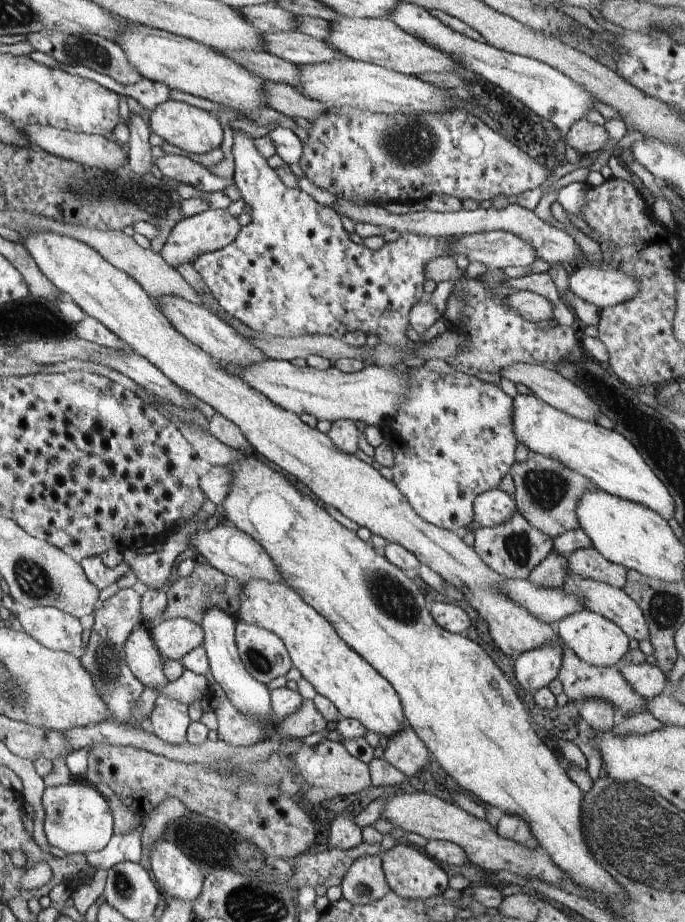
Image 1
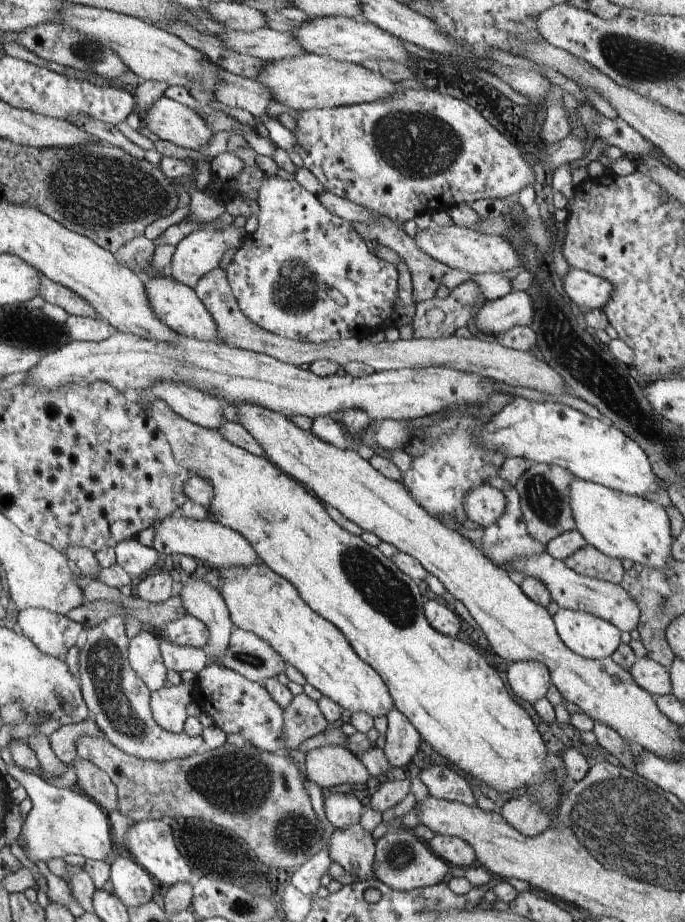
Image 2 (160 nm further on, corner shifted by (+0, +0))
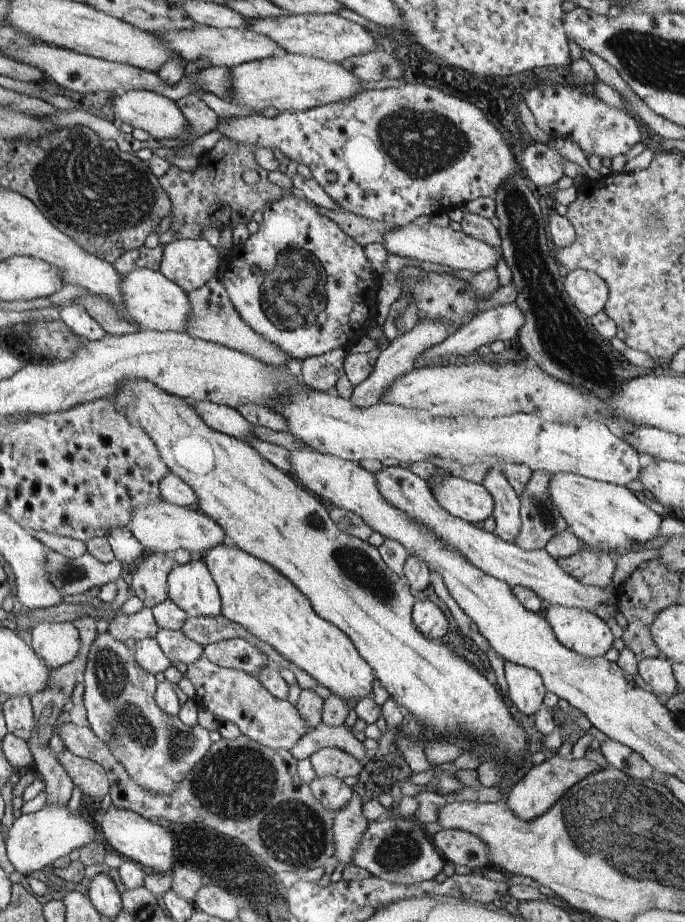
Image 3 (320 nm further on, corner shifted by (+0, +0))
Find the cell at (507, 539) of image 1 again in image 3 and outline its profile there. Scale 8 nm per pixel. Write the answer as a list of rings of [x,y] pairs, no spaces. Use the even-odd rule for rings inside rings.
[[[496,463],[488,466],[488,472],[481,485],[490,493],[494,501],[492,516],[496,527],[493,533],[506,542],[514,543],[521,525],[521,499],[503,473],[504,465]]]

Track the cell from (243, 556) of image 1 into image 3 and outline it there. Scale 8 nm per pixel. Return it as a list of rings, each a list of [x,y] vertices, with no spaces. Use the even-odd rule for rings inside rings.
[[[162,499],[134,507],[128,528],[145,550],[165,552],[171,555],[177,550],[186,549],[190,552],[200,552],[204,556],[206,552],[218,547],[220,543],[228,543],[228,536],[221,526],[204,513],[179,507]]]

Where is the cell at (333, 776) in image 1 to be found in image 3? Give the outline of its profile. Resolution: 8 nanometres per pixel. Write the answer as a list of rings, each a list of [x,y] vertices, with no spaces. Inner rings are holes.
[[[324,747],[309,756],[315,776],[359,776],[364,764],[354,756],[336,748]]]

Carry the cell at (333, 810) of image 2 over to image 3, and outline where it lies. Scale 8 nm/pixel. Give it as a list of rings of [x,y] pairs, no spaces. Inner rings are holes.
[[[326,775],[316,777],[309,782],[313,795],[327,808],[338,812],[348,804],[353,790],[346,785],[344,779]]]

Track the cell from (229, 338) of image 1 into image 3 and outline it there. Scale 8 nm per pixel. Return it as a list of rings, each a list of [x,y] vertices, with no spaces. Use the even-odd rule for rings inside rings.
[[[137,268],[121,275],[121,297],[125,311],[142,331],[186,331],[190,314],[188,294],[174,281],[168,280],[159,270]]]

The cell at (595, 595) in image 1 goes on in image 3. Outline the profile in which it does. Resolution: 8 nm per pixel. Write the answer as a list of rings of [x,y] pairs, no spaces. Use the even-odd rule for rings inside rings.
[[[385,463],[374,476],[377,487],[388,504],[393,504],[394,508],[405,512],[406,516],[430,529],[447,547],[457,549],[466,560],[482,572],[503,580],[511,587],[518,585],[528,587],[544,600],[544,603],[550,602],[551,605],[581,608],[592,612],[595,612],[599,604],[613,603],[615,615],[618,613],[616,592],[600,587],[589,587],[578,582],[574,577],[566,574],[545,549],[526,552],[515,542],[506,542],[494,533],[486,532],[475,524],[452,516],[452,513],[446,512],[446,509],[438,504],[427,482],[414,474],[406,465]]]

